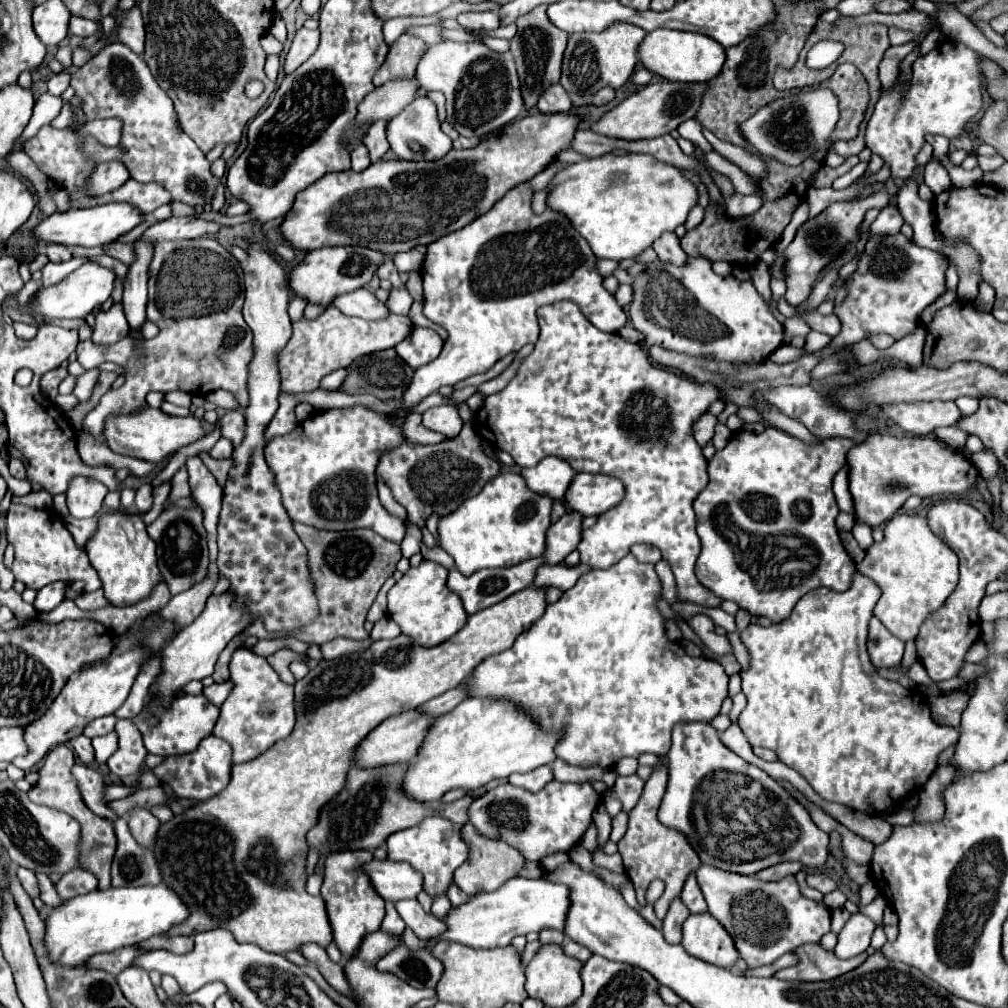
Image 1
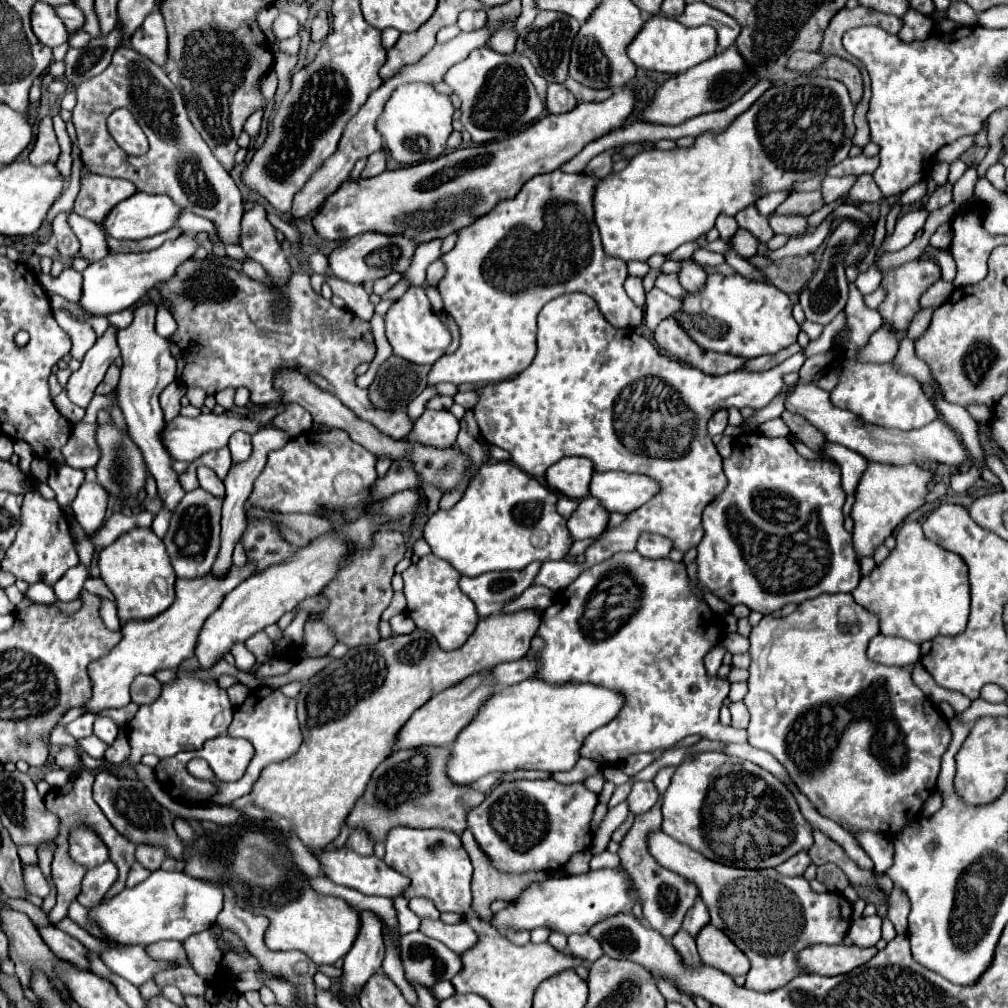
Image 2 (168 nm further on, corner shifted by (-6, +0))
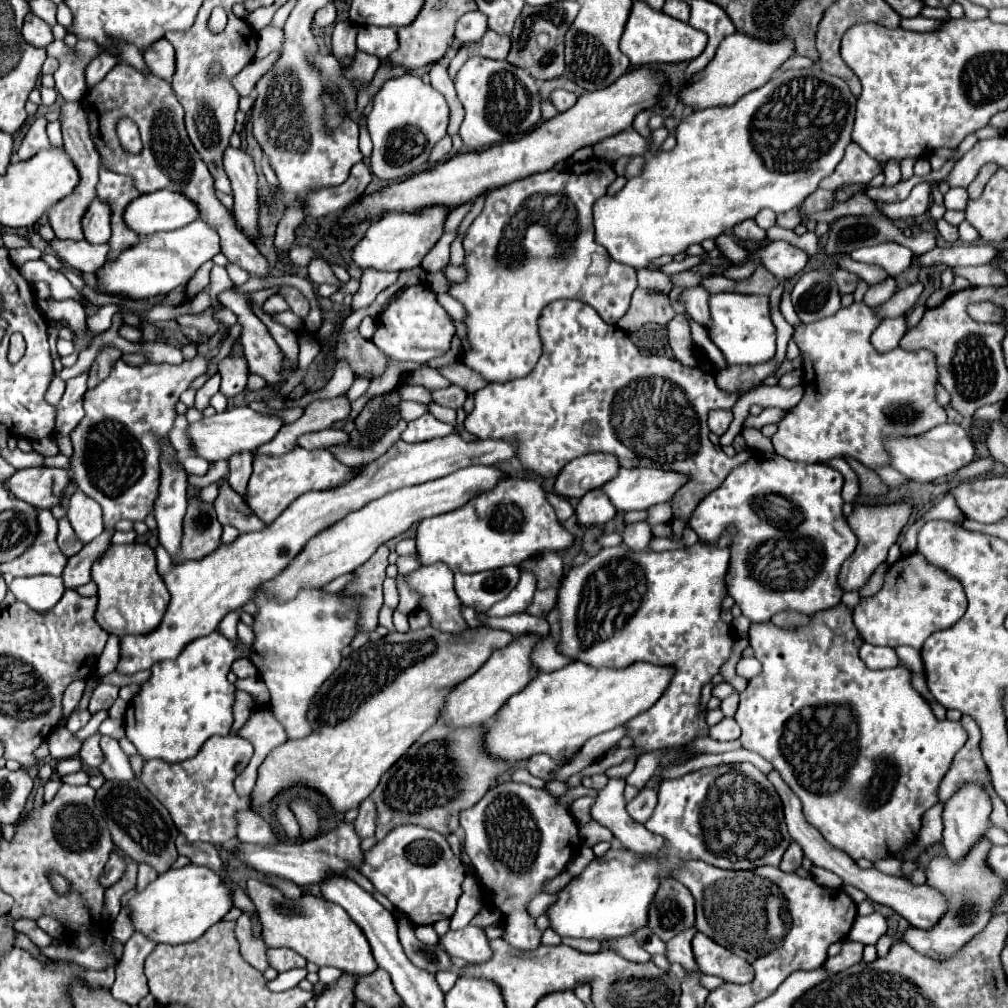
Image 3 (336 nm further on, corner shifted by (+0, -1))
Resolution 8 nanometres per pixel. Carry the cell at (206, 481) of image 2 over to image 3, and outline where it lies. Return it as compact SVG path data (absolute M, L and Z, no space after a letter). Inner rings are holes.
M186 456L182 466L184 466L184 470L188 474L198 474L198 476L204 476L208 472L208 468L210 468L210 464L206 460L198 458L198 456Z

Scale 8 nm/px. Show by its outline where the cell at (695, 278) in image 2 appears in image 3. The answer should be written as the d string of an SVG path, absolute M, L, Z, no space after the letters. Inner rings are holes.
M694 286L694 288L686 288L680 294L680 302L684 304L686 312L698 322L698 324L708 324L710 320L710 312L708 312L708 290L702 286Z

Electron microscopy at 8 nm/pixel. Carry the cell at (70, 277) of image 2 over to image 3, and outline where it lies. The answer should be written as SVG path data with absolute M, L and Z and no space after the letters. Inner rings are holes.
M68 298L68 300L60 300L60 302L54 302L54 304L44 304L40 306L42 312L46 314L48 320L58 320L62 322L64 326L72 328L76 332L76 350L80 348L86 348L92 340L92 336L86 336L84 334L84 326L86 326L86 314L84 314L84 308L80 306L80 302Z

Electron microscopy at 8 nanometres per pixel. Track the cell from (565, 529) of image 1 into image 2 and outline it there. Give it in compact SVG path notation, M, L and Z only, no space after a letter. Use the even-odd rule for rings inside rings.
M588 495L568 519L568 529L576 539L598 537L608 527L608 517L610 513L604 509L604 505L596 497Z

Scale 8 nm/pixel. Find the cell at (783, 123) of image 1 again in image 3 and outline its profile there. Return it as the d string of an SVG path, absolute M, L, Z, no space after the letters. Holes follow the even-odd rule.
M812 66L776 74L766 86L746 94L734 106L692 112L676 130L678 144L674 150L658 152L648 158L642 172L630 178L620 192L598 198L594 204L596 242L608 250L612 260L640 270L646 268L652 258L684 252L692 244L732 230L738 222L754 218L762 208L774 212L796 208L844 158L844 150L850 144L854 110L856 98L850 94L846 82ZM776 90L778 98L772 102Z

